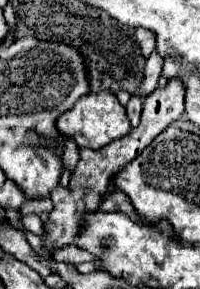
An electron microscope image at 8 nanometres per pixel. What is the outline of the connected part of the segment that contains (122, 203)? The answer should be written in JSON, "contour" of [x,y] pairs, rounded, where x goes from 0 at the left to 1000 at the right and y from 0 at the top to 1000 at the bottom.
{"contour":[[[590,661],[590,668],[530,668],[530,689],[500,702],[500,723],[510,730],[610,730],[610,737],[630,737],[630,744],[650,744],[650,758],[690,758],[690,744],[670,744],[670,716],[660,716],[660,702],[650,702],[650,689],[610,668],[610,661]]]}

